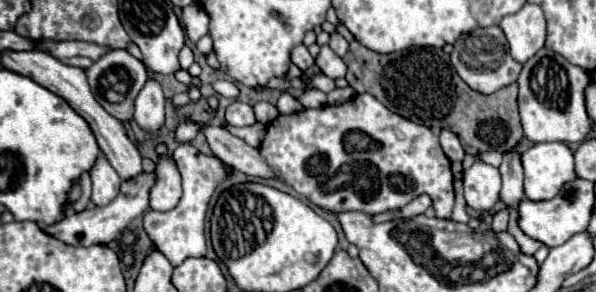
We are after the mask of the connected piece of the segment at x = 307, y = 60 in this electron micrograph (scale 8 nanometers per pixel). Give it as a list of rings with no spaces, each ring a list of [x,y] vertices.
[[[298,45],[292,49],[292,63],[298,65],[302,71],[308,71],[314,65],[314,59],[304,45]]]

